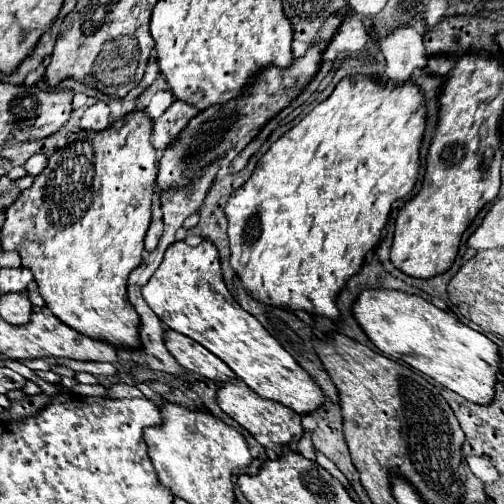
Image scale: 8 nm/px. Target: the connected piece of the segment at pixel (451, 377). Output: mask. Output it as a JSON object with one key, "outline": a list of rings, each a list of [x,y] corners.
{"outline":[[[368,289],[368,293],[360,293],[358,297],[354,317],[370,341],[390,359],[408,363],[476,405],[488,405],[494,399],[494,385],[502,373],[498,345],[464,325],[452,313],[446,313],[416,295]]]}

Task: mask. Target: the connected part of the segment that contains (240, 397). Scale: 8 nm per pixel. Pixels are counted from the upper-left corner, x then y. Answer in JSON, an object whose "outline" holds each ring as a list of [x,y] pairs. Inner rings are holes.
{"outline":[[[242,381],[222,385],[218,391],[218,405],[228,417],[232,417],[238,425],[242,425],[266,449],[282,447],[288,443],[298,443],[300,437],[304,435],[300,415],[296,411],[292,411],[280,403],[274,403],[270,399],[262,399],[256,391],[248,389],[248,385],[244,385]]]}

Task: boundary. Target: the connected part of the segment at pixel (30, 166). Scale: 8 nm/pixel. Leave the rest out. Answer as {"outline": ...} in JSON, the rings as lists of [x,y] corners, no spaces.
{"outline":[[[36,153],[36,155],[32,155],[32,157],[26,161],[24,167],[28,169],[30,175],[40,175],[42,169],[46,167],[46,163],[48,163],[48,157],[46,157],[44,153]]]}

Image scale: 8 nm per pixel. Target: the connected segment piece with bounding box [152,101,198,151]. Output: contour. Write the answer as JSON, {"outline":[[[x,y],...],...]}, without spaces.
{"outline":[[[174,101],[160,119],[154,121],[154,133],[152,133],[152,145],[156,151],[164,151],[168,145],[172,145],[180,131],[184,129],[184,125],[188,125],[188,121],[192,117],[196,117],[198,109],[192,105],[186,105],[184,101]]]}

